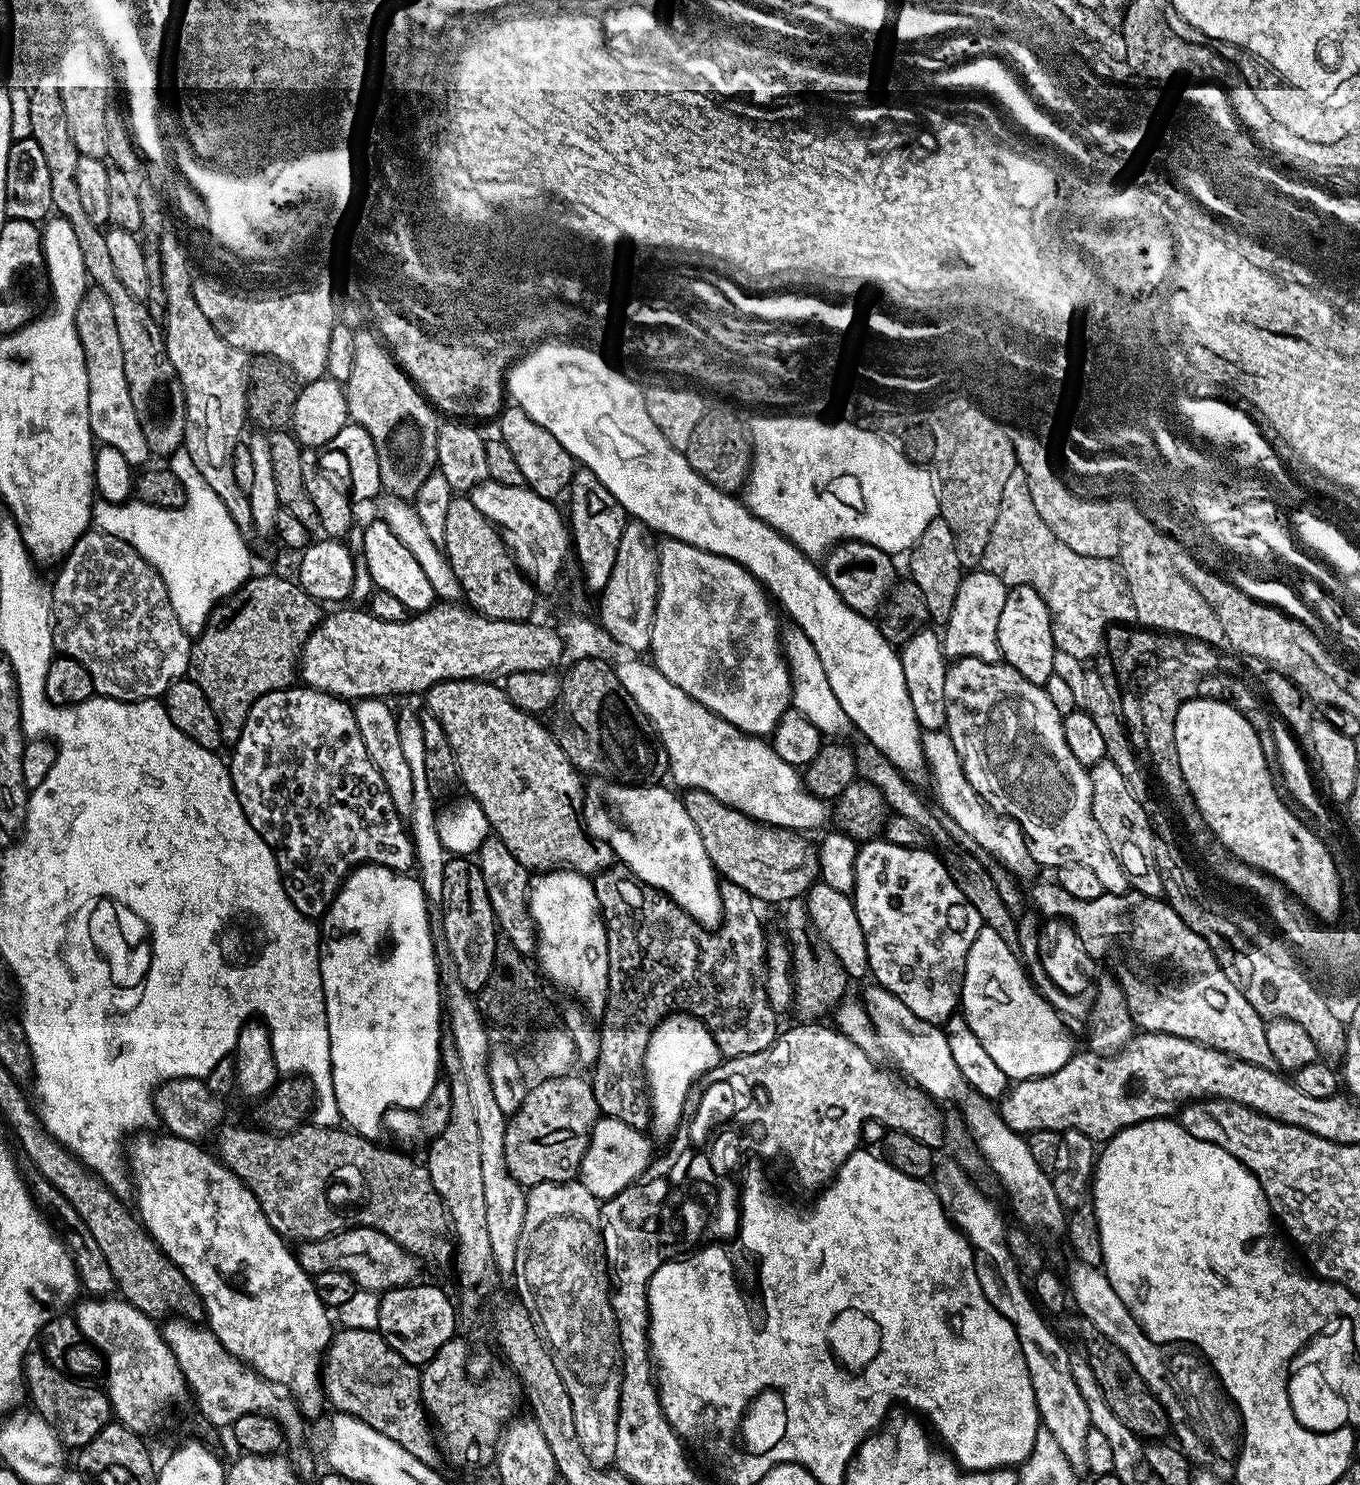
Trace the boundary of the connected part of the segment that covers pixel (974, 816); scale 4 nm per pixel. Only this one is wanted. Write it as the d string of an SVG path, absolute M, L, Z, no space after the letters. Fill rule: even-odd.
M947 731L924 732L921 735L925 765L934 784L934 792L938 800L939 809L945 817L955 824L972 840L974 840L984 851L998 858L1007 870L1018 878L1028 880L1035 876L1038 871L1036 860L1029 854L1027 841L1023 833L1015 824L1005 820L1002 816L993 812L985 803L961 768L961 760L954 748L953 740Z

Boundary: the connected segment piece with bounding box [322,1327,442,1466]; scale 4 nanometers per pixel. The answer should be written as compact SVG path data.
M341 1327L324 1353L322 1383L327 1403L346 1415L356 1416L378 1433L414 1454L419 1461L439 1465L442 1452L434 1435L424 1399L420 1396L420 1372L384 1341L379 1331Z

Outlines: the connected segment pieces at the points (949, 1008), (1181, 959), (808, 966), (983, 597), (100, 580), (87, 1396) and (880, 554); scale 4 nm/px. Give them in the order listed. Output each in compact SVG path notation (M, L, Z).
M886 838L861 843L857 850L854 886L850 895L856 902L858 922L862 922L862 930L866 934L871 979L876 979L873 981L879 987L890 990L890 994L906 1002L918 1018L943 1025L960 1008L966 954L970 954L970 946L974 946L974 938L982 921L978 910L974 910L962 890L958 890L948 872L947 863L935 851L926 852L923 848L898 846Z
M1049 880L1033 888L1032 900L1042 910L1043 917L1072 923L1082 947L1091 957L1108 956L1111 975L1122 986L1126 1006L1137 1029L1193 1040L1234 1058L1242 1058L1254 1066L1277 1067L1274 1054L1270 1054L1270 1042L1266 1042L1266 1021L1254 1006L1250 1006L1250 1002L1246 1002L1246 994L1240 985L1218 964L1208 942L1182 922L1166 899L1145 896L1140 890L1129 890L1123 896L1104 891L1093 900L1080 899Z
M803 899L787 901L783 905L782 911L784 911L785 924L783 931L786 933L787 943L792 950L792 980L795 988L794 1012L800 1015L801 1021L816 1022L824 1018L824 1015L828 1016L849 995L850 977L848 971L842 966L842 962L838 962L838 958L833 952L823 952L818 947L817 941L814 939L808 905Z
M983 570L969 571L961 579L958 594L954 598L954 610L950 610L950 618L942 628L945 657L969 656L987 664L995 664L1001 659L998 646L998 617L1002 614L1002 606L1006 606L1008 589L1009 585Z
M89 530L78 538L78 542L64 557L59 568L60 573L57 574L56 581L51 581L50 584L52 593L52 643L59 655L74 658L74 662L86 666L86 670L96 687L95 695L109 696L111 700L151 700L163 697L164 691L174 681L187 677L192 640L178 624L178 618L175 617L174 610L171 609L170 598L167 597L166 586L163 584L158 570L146 558L142 557L132 544L127 544L122 538L115 537L112 534L99 530Z
M29 1351L24 1357L24 1386L27 1399L32 1399L31 1407L54 1430L61 1444L68 1450L85 1448L113 1419L112 1404L103 1387L95 1388L92 1382L75 1380L48 1363L43 1352Z
M846 540L828 549L822 560L824 577L838 590L838 598L858 614L872 618L884 607L893 584L897 583L893 557L878 546L864 544L861 540Z

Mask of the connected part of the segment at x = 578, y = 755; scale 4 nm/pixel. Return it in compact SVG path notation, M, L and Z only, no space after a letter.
M582 660L571 665L567 671L568 673L563 673L556 703L550 709L550 731L576 771L581 774L589 772L589 777L613 784L659 785L663 781L660 779L669 775L668 755L660 745L650 721L640 713L630 694L626 694L622 682L618 682L615 667L607 660Z

